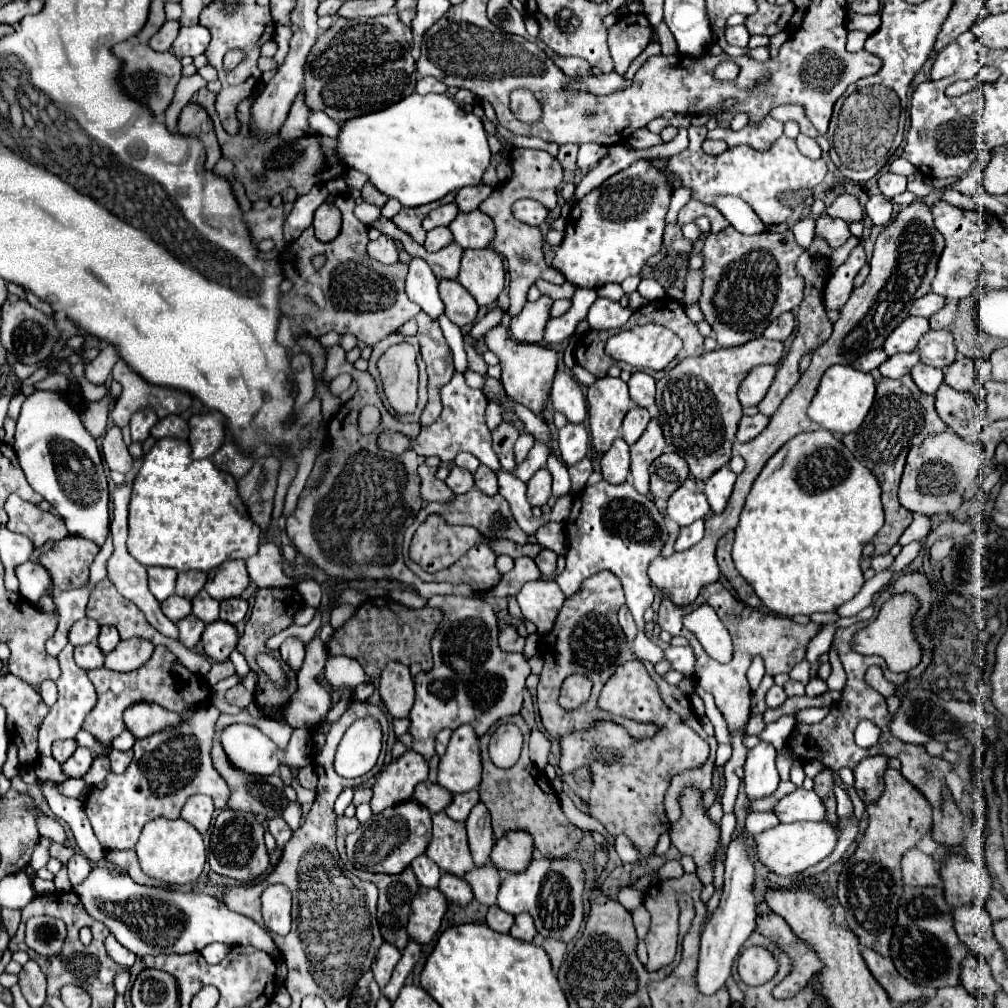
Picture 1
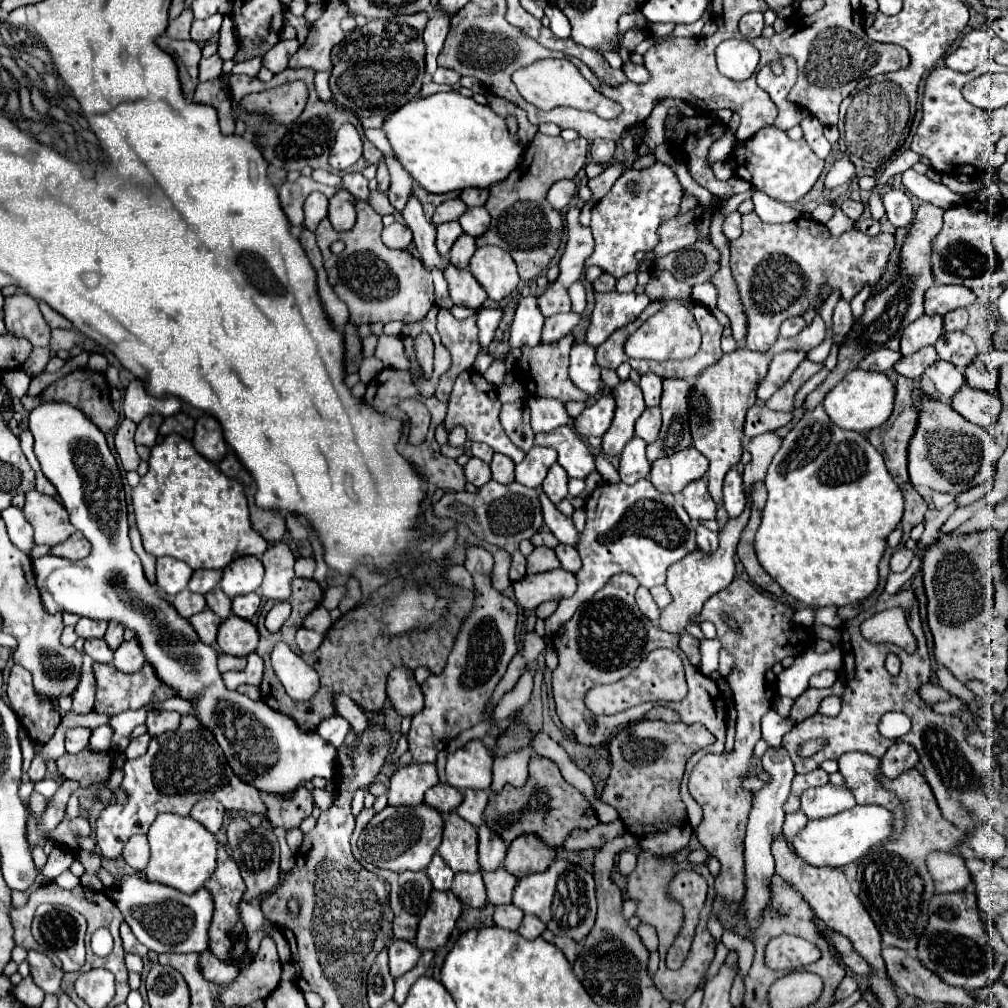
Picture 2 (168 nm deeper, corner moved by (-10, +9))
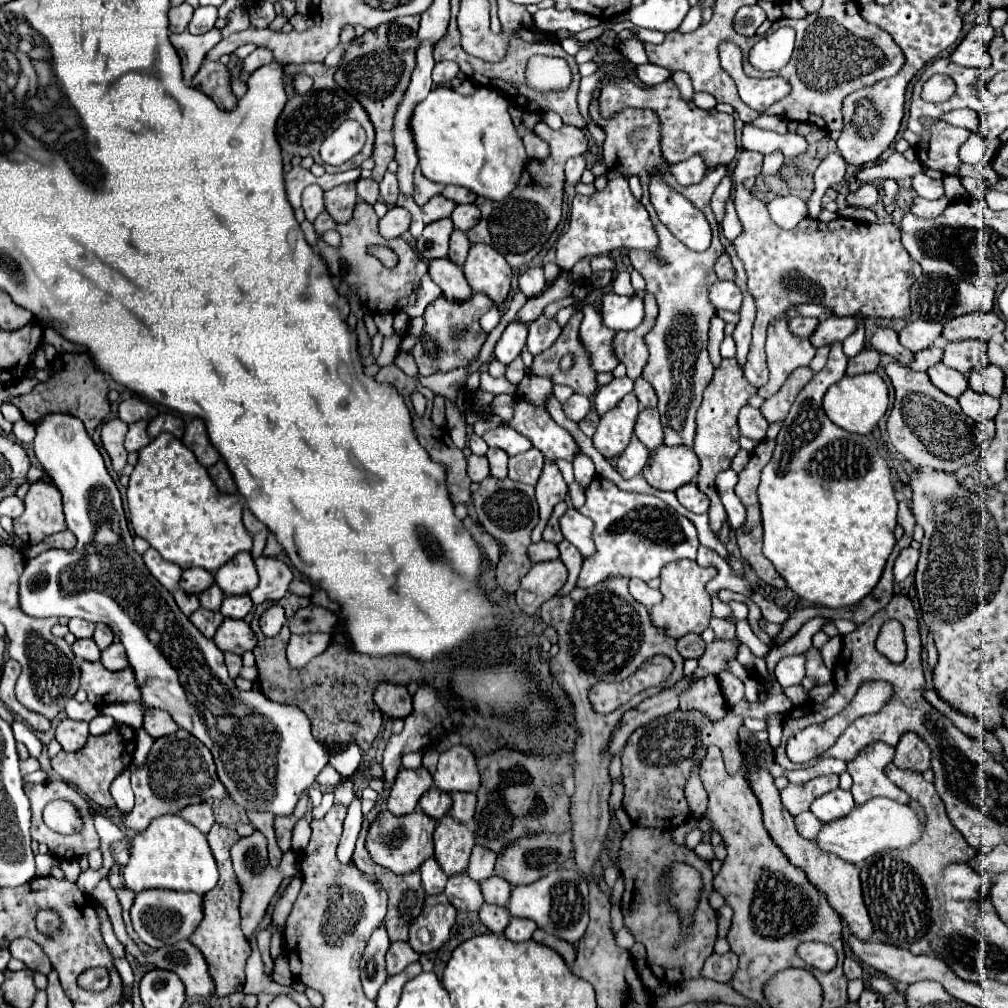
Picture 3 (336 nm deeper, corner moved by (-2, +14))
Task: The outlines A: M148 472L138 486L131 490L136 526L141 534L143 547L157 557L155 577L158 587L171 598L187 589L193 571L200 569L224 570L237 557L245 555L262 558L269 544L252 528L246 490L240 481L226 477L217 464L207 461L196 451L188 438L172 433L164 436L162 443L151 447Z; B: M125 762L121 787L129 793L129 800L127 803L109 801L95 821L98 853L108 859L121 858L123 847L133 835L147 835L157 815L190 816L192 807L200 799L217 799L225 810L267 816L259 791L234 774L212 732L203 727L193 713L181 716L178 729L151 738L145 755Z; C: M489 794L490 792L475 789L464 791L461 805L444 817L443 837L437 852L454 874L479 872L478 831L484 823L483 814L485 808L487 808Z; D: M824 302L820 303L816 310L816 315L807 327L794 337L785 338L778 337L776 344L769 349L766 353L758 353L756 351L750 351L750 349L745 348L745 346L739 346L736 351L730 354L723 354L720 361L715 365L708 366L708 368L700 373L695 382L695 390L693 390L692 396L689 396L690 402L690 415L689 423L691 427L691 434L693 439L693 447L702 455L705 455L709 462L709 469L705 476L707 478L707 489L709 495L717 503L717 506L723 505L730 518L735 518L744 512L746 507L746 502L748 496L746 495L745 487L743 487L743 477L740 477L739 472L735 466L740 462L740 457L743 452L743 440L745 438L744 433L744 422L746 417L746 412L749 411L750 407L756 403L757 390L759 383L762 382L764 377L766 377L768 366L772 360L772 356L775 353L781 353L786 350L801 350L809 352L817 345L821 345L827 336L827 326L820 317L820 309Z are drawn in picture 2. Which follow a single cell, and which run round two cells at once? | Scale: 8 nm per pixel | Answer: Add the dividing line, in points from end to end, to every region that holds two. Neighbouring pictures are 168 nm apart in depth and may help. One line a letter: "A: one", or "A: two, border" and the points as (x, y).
A: two, border (157, 557), (167, 555), (178, 558), (193, 570)
B: one
C: two, border (455, 809), (463, 818), (478, 828)
D: two, border (734, 468), (723, 478), (723, 504)

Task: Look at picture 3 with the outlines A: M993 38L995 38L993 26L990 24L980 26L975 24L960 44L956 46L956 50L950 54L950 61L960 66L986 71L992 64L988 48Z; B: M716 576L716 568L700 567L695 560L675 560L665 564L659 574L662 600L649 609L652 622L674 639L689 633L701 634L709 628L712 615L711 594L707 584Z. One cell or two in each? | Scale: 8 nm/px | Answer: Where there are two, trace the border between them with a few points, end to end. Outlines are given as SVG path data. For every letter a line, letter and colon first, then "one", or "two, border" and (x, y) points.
A: one
B: one

